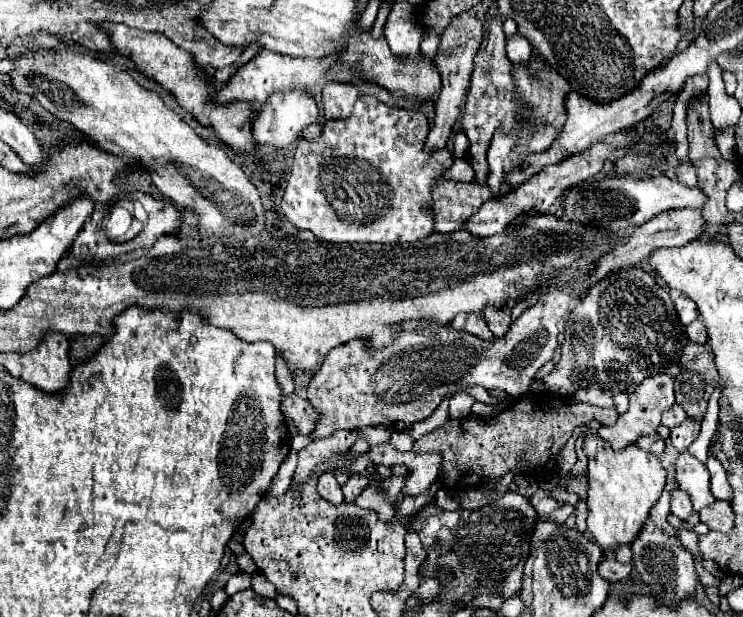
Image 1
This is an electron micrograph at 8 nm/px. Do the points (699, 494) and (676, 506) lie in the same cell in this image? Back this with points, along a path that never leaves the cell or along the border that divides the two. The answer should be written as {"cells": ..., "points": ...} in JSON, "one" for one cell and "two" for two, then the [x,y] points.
{"cells":"two","points":[[676,488],[686,491],[692,501],[695,514],[688,522]]}

